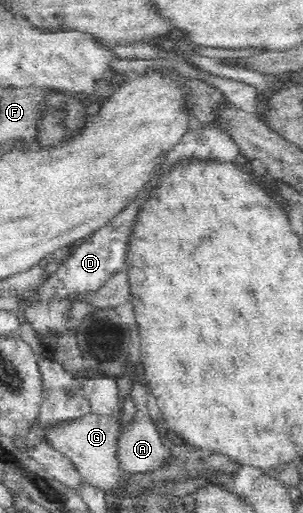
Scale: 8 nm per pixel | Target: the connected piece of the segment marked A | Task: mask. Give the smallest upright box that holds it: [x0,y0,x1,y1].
[117,382,171,475]

